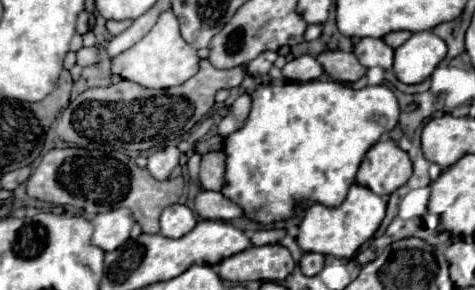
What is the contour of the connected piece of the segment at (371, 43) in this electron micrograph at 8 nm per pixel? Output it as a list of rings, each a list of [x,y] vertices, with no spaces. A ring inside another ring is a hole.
[[[362,38],[354,46],[354,54],[366,68],[374,68],[374,66],[380,66],[384,70],[392,68],[394,50],[380,38]]]

